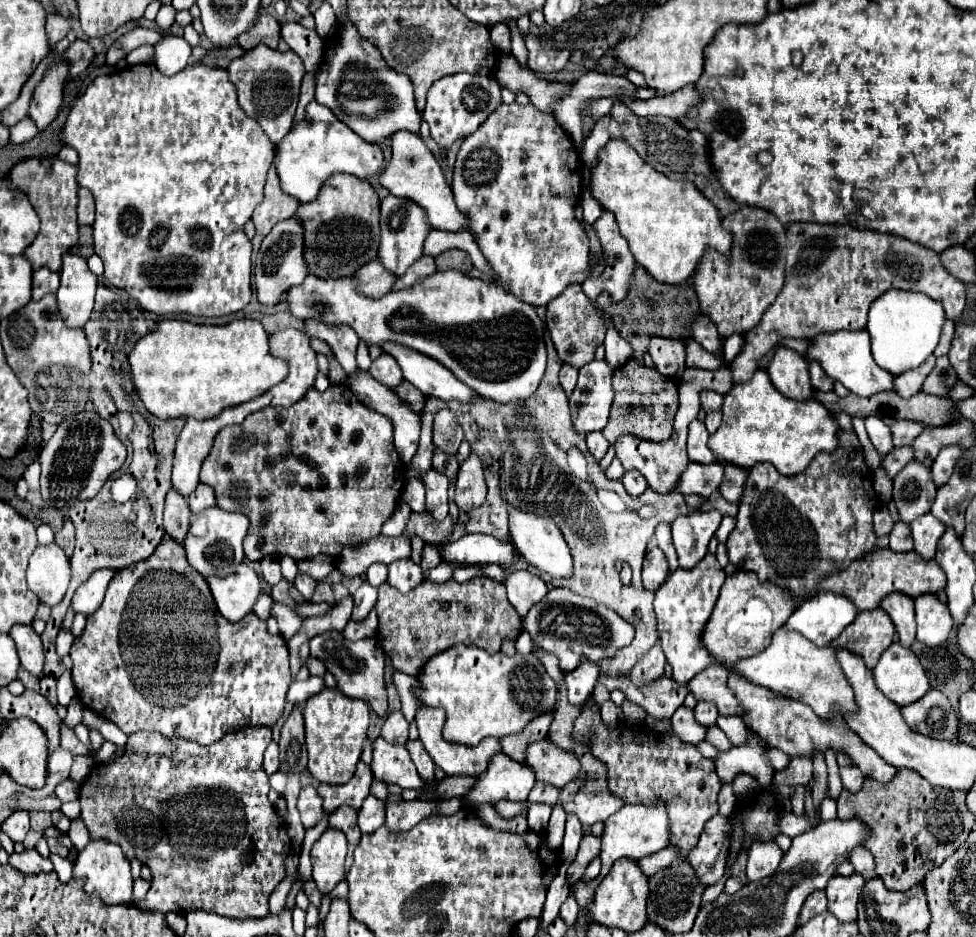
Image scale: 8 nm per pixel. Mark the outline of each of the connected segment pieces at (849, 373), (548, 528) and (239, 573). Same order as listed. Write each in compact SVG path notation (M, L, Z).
M839 330L833 334L819 334L813 340L811 350L807 352L805 358L809 360L819 360L819 364L823 366L823 370L833 378L839 380L847 390L851 390L857 396L873 396L877 392L885 392L885 390L893 390L893 376L889 376L889 372L885 372L883 368L879 368L869 352L869 332L867 330L855 330L855 332L847 332L847 330Z
M515 508L509 510L509 524L511 524L511 542L517 546L521 556L541 572L553 578L571 578L573 576L573 556L569 552L567 542L561 536L561 530L551 518L543 518L537 514L525 514Z
M239 564L227 578L209 578L209 588L219 612L229 622L237 622L253 612L253 604L263 592L257 572L247 564Z

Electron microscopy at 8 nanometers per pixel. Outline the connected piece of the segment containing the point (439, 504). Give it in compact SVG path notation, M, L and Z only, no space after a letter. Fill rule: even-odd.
M429 470L423 478L425 488L427 488L427 512L435 520L443 520L449 514L449 504L447 504L447 476L437 474Z

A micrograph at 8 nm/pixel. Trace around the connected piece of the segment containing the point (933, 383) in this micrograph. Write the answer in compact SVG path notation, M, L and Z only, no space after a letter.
M947 356L937 358L937 364L933 368L933 372L927 376L927 380L923 382L923 392L925 394L935 394L939 398L949 400L949 390L957 384L957 374L953 372L953 366L949 364Z

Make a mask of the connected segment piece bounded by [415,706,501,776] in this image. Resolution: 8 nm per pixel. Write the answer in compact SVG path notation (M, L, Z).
M423 706L417 714L415 714L415 722L417 722L417 730L419 730L419 738L425 744L425 750L429 752L429 756L433 758L433 762L447 774L447 776L457 776L457 774L465 774L465 776L479 776L485 768L487 768L487 760L501 750L499 740L481 740L481 744L477 746L463 746L463 744L449 744L447 740L443 740L441 736L441 728L445 724L445 712L441 708L427 708Z

